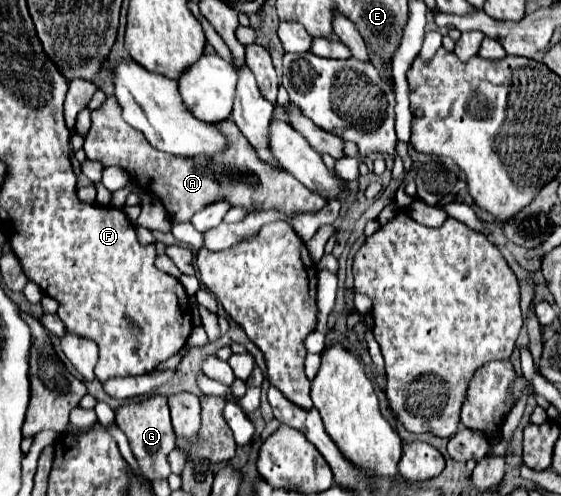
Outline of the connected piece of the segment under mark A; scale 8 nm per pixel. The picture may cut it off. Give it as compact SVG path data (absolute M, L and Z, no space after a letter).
M108 96L106 102L92 112L92 128L84 140L84 152L88 160L98 160L102 166L120 166L132 180L142 188L148 188L168 210L174 222L190 222L190 218L220 200L226 200L230 206L240 206L246 212L260 210L278 210L288 216L296 214L314 214L326 206L326 198L308 190L302 182L290 176L284 170L278 170L258 158L256 148L246 140L232 118L212 124L228 142L228 146L212 156L196 158L178 158L154 148L142 132L134 130L122 118L122 106L116 96Z

